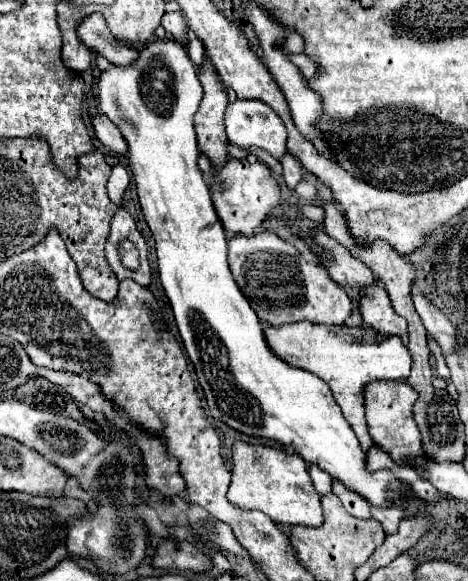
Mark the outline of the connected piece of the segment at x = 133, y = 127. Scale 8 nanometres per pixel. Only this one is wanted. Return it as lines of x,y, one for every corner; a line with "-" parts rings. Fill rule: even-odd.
157,40
141,48
139,58
131,66
111,66
111,70
101,72
99,102
105,116
119,126
123,138
129,144
129,164
135,176
139,202
145,222
155,238
159,278
171,308
175,310
175,322
183,346
195,366
211,416
243,434
271,438
285,446
293,444
295,452
305,462
317,462
319,468
339,478
345,486
359,492
375,506
401,504
409,510
409,514
417,514
423,510
423,504
417,496
403,500
399,492
401,480
385,470
375,474
365,470
365,452
359,448
353,430
343,418
327,384
319,376
303,368
289,366
285,360
275,356
265,340
265,332
255,310
249,306
249,300
243,296
231,276
227,262
227,236
213,208
209,186
205,184
197,166
199,148
193,130
193,114
201,104
203,88
185,48
187,46
177,40

